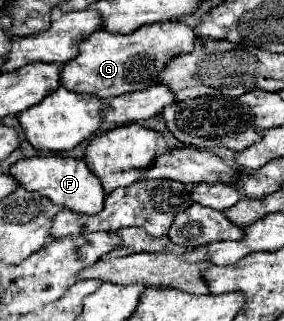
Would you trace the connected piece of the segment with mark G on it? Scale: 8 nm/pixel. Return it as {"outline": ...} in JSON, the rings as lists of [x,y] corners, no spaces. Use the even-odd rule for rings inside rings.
{"outline":[[[157,22],[157,24],[147,24],[147,26],[141,26],[137,28],[135,32],[131,34],[111,34],[107,30],[97,30],[93,32],[89,38],[77,42],[77,48],[79,48],[79,56],[69,60],[63,70],[61,70],[61,84],[71,90],[71,92],[77,92],[77,94],[93,94],[93,96],[99,96],[99,98],[111,98],[111,96],[117,96],[117,94],[99,94],[99,92],[133,92],[133,90],[143,90],[147,86],[153,86],[157,84],[157,74],[165,68],[165,64],[177,56],[177,54],[183,54],[183,52],[191,52],[193,50],[193,42],[197,40],[195,32],[185,26],[183,22]]]}

